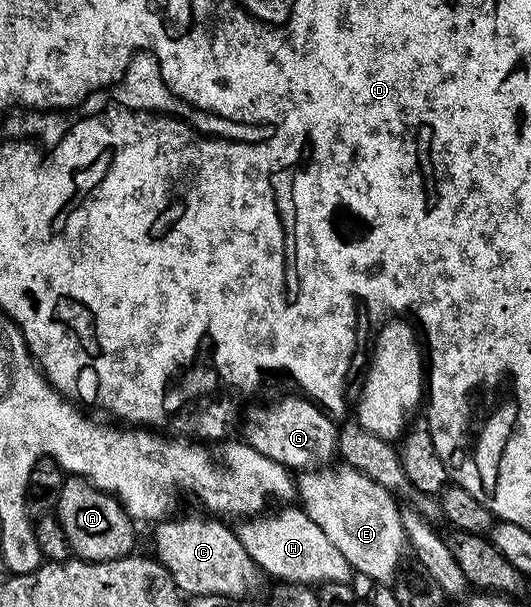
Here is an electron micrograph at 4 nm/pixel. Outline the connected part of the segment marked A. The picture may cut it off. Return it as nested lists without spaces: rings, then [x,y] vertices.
[[[65,476],[54,517],[62,531],[66,531],[73,554],[84,561],[116,560],[135,550],[132,548],[136,545],[137,522],[132,520],[117,497],[103,493],[83,477]]]

